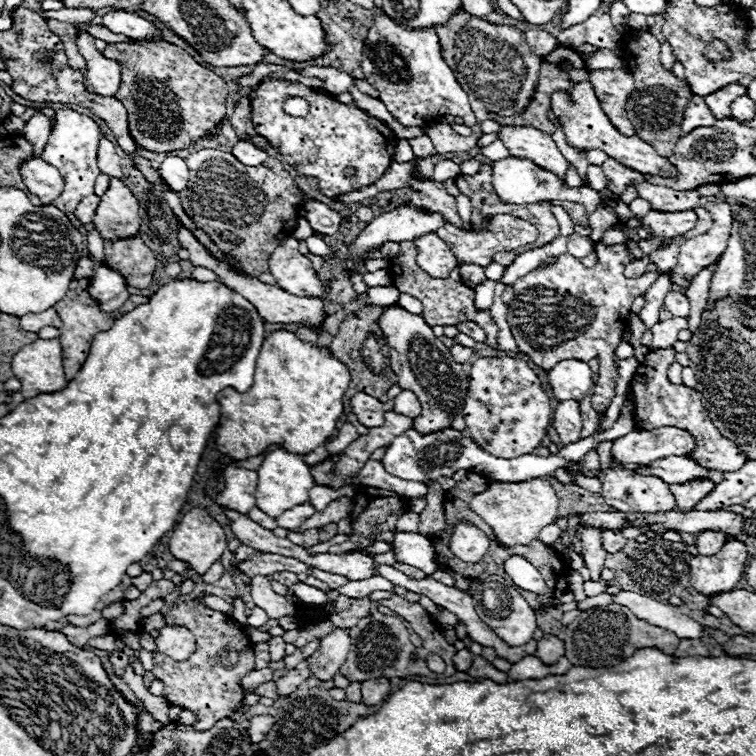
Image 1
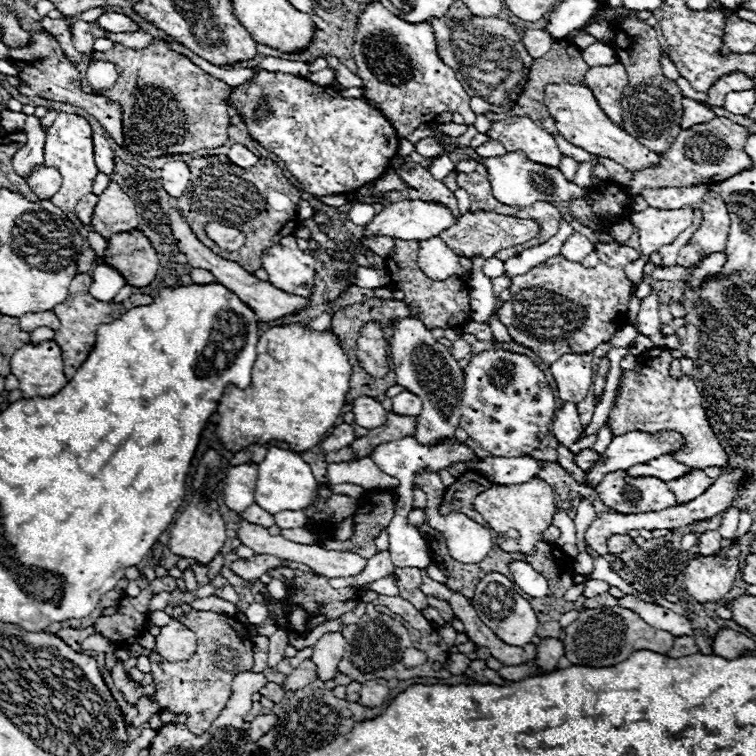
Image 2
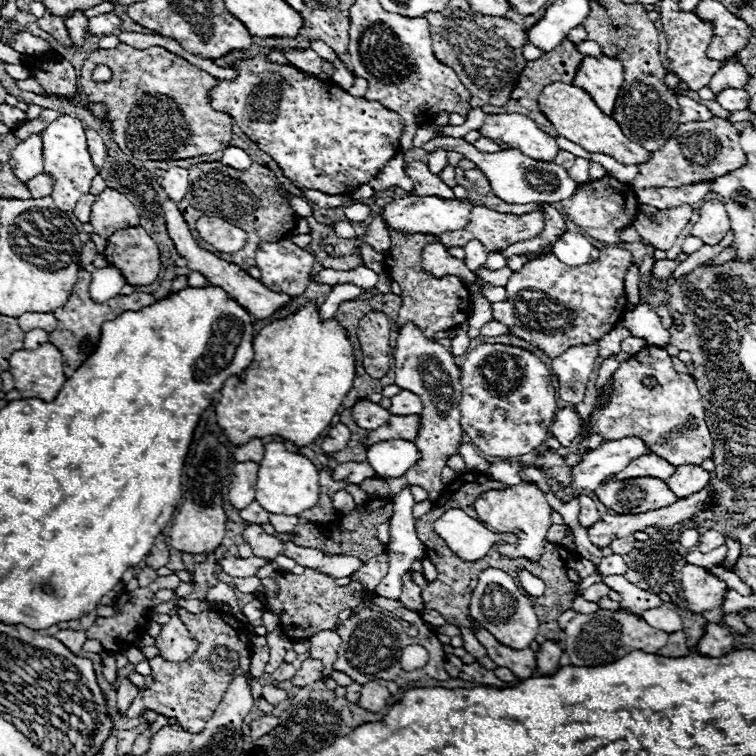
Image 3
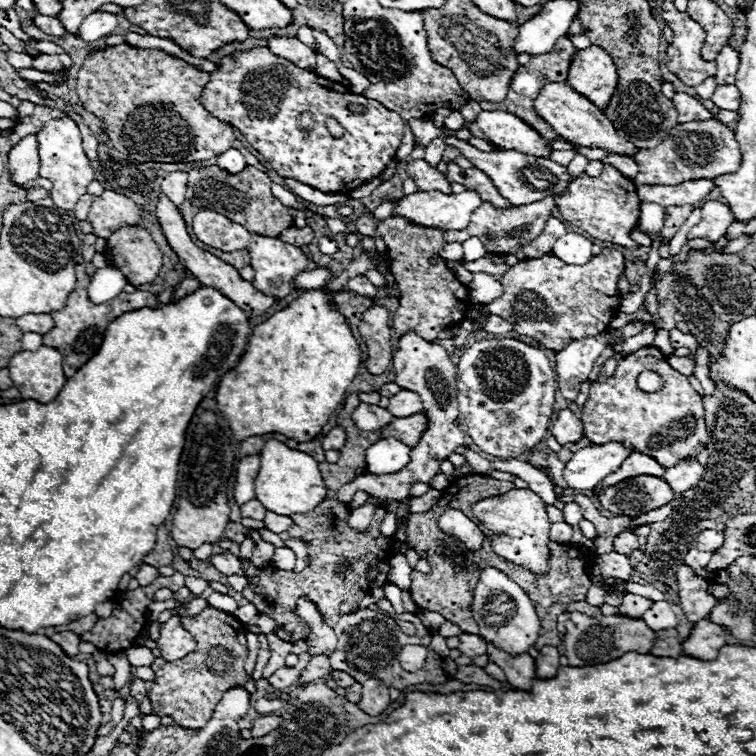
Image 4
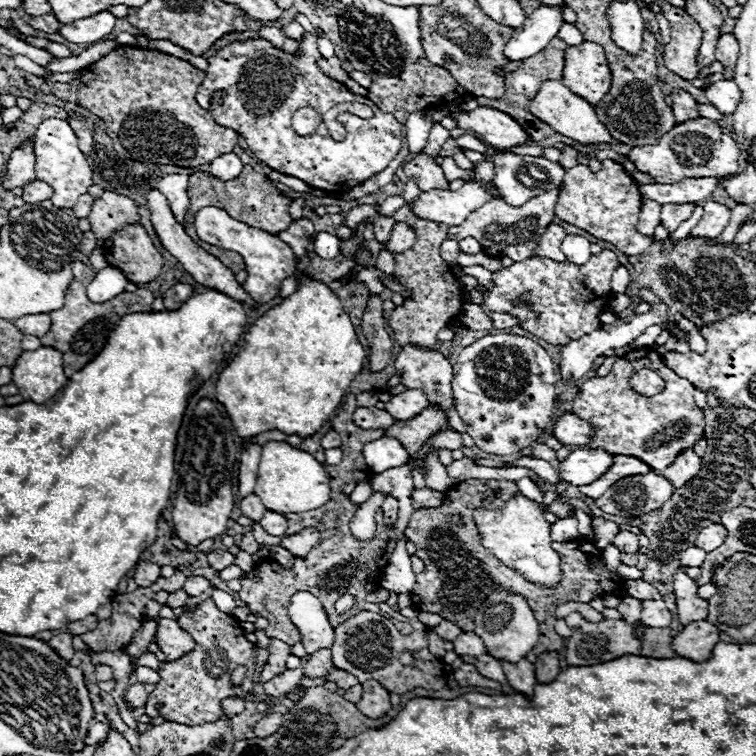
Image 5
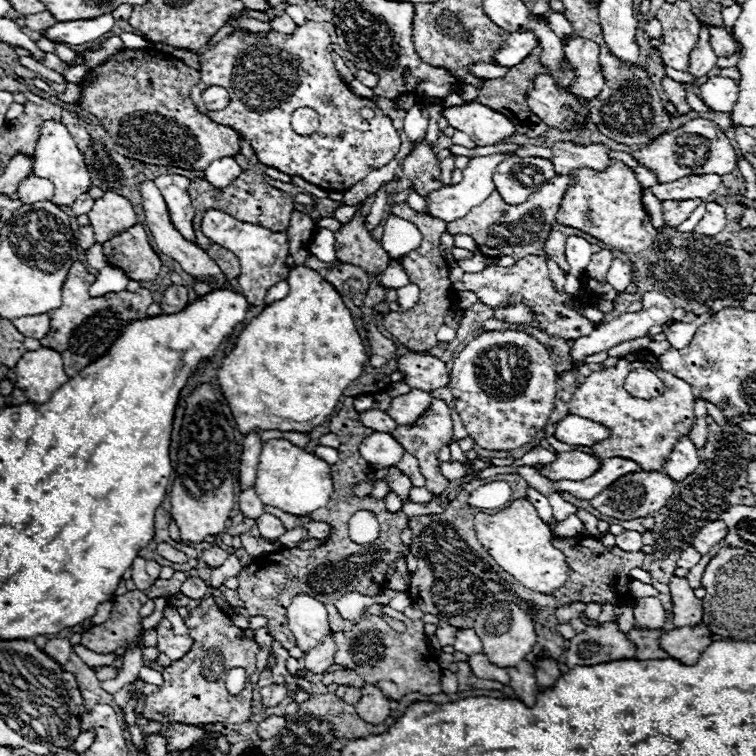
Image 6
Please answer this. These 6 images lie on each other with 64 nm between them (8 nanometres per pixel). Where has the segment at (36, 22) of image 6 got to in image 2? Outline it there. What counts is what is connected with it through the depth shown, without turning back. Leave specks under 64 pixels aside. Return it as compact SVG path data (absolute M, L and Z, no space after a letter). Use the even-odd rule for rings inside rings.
M44 16L44 18L40 20L40 24L42 24L44 30L48 30L50 34L54 34L54 38L58 38L58 44L62 46L66 58L70 58L72 64L78 64L82 56L76 52L76 48L74 48L74 44L72 44L70 24L68 24L66 20L52 20L52 18L48 18L48 16Z

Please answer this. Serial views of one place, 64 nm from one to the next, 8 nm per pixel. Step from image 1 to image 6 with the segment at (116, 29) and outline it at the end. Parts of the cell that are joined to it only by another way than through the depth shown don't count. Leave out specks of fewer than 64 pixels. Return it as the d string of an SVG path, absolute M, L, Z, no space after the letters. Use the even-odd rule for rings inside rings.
M112 14L98 16L94 20L78 20L78 22L58 22L52 28L44 30L44 36L52 42L66 44L86 44L102 38L106 32L114 28Z

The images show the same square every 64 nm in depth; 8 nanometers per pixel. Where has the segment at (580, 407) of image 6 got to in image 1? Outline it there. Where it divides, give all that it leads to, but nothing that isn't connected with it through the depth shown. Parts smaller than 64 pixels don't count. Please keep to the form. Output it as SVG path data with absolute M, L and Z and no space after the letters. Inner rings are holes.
M672 347L654 350L646 356L646 364L640 366L636 370L636 374L632 376L630 392L632 392L634 404L636 404L636 414L634 414L636 426L642 430L656 430L662 426L674 426L674 428L690 430L690 434L698 442L698 446L696 446L694 454L690 454L690 458L698 460L702 466L706 466L710 470L720 470L720 472L740 470L748 462L746 452L740 452L740 448L732 440L724 438L716 430L716 426L708 418L708 412L704 410L700 398L696 398L696 394L698 394L696 390L694 390L694 398L690 398L690 392L684 384L676 386L668 380L666 370L670 364L674 364L674 356L676 356L676 350Z

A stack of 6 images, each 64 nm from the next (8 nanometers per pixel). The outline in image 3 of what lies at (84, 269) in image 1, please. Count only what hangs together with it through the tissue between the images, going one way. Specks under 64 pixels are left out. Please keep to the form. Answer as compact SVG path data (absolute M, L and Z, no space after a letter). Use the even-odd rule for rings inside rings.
M88 240L86 244L84 244L84 248L82 248L82 252L80 252L80 268L86 268L86 266L90 266L92 262L94 262L94 258L96 258L96 248L94 248L94 244Z

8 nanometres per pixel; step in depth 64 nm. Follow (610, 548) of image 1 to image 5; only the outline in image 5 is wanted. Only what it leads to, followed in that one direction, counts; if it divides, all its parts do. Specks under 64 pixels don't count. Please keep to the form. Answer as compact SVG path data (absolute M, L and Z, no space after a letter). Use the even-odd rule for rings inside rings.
M622 530L616 538L614 538L614 546L620 550L620 552L638 552L640 544L638 544L638 536L632 534L630 530Z

